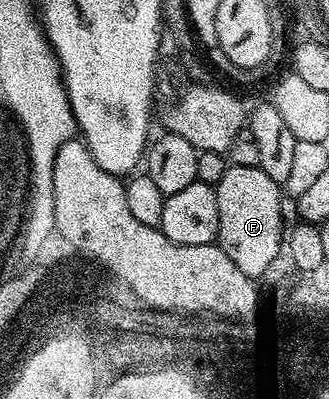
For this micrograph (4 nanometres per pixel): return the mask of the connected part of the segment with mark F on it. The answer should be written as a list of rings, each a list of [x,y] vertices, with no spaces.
[[[229,166],[222,180],[215,185],[219,202],[219,230],[216,243],[243,270],[243,274],[254,278],[261,275],[283,252],[283,228],[281,232],[282,185],[267,175],[260,166]]]

